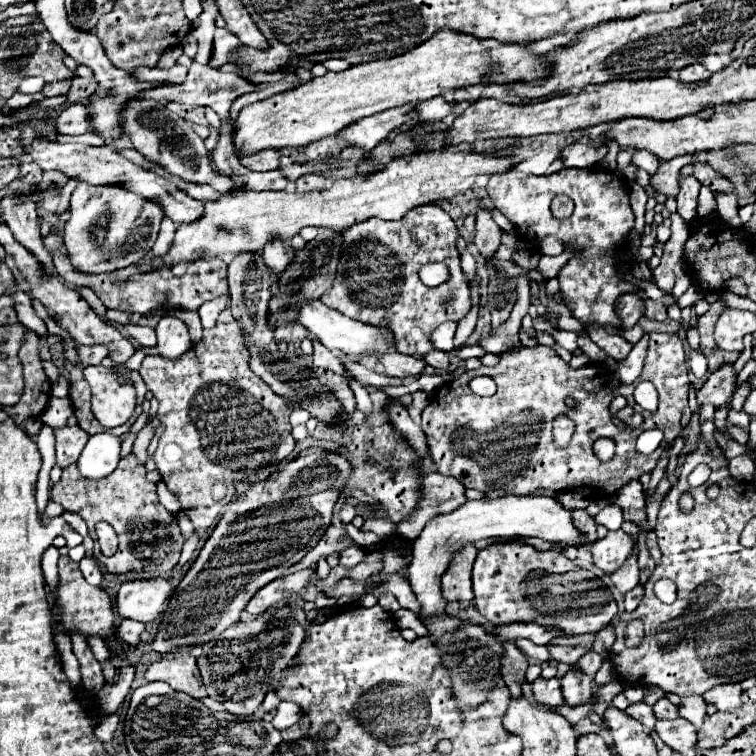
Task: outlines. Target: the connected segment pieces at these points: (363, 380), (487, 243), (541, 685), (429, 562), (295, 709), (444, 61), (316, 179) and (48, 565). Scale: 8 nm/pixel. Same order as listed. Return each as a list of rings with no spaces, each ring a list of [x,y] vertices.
[[[343,355],[341,360],[346,372],[364,386],[372,385],[382,388],[388,385],[410,385],[420,377],[420,375],[406,378],[389,377],[384,373],[383,366],[377,357],[364,357],[363,362],[352,362],[347,355]]]
[[[484,207],[476,209],[476,237],[474,243],[482,257],[492,257],[500,245],[500,227],[492,221],[490,211]]]
[[[538,677],[532,683],[532,693],[534,693],[534,699],[542,705],[548,705],[548,707],[564,705],[564,699],[562,699],[562,693],[560,693],[560,681],[556,677],[554,679]]]
[[[506,495],[500,499],[482,499],[482,501],[466,501],[460,509],[438,515],[422,529],[420,537],[412,543],[412,561],[408,565],[410,573],[410,585],[412,591],[420,603],[418,619],[422,623],[428,623],[436,617],[446,617],[446,599],[442,597],[440,589],[440,577],[446,571],[452,553],[460,547],[474,543],[478,539],[486,537],[538,537],[552,543],[562,545],[576,545],[586,551],[592,549],[592,543],[588,541],[588,535],[582,533],[574,521],[572,511],[562,507],[554,497],[546,495]]]
[[[282,701],[282,703],[278,705],[278,709],[276,709],[276,715],[272,717],[272,725],[282,731],[282,729],[288,729],[288,727],[292,727],[294,723],[298,723],[300,717],[302,717],[302,711],[300,711],[298,705]]]
[[[444,27],[408,53],[390,59],[358,63],[338,73],[328,71],[326,75],[314,77],[312,81],[302,83],[294,89],[244,107],[232,131],[234,153],[242,157],[262,149],[302,147],[338,133],[344,129],[344,125],[350,125],[360,117],[406,103],[420,103],[430,97],[444,95],[452,89],[476,85],[484,79],[498,83],[542,83],[542,79],[548,75],[548,67],[548,61],[526,53],[526,49],[520,45],[500,43],[494,39],[478,39]]]
[[[315,173],[304,175],[300,177],[294,185],[296,191],[312,191],[313,189],[322,189],[325,187],[326,178]]]
[[[50,545],[50,547],[44,551],[44,555],[42,555],[42,571],[44,571],[44,579],[46,579],[48,587],[56,585],[56,577],[58,577],[58,573],[56,573],[56,563],[58,563],[58,557],[60,557],[58,547],[52,547],[52,545]]]

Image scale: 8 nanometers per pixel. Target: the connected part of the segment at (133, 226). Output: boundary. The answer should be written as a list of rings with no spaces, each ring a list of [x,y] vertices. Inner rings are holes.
[[[86,181],[78,183],[70,199],[70,219],[62,237],[72,265],[84,273],[106,273],[140,261],[154,245],[164,209],[156,201],[144,201],[124,185],[94,187]]]

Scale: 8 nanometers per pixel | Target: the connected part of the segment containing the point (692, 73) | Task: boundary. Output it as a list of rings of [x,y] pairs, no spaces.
[[[700,63],[688,65],[684,71],[680,71],[680,81],[684,81],[684,83],[704,81],[704,79],[708,79],[708,77],[710,77],[710,71],[708,71],[704,65],[700,65]]]

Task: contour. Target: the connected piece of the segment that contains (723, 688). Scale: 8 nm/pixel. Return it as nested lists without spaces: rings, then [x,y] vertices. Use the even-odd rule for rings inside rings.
[[[730,683],[730,685],[720,685],[714,687],[712,691],[704,693],[704,701],[714,705],[722,713],[734,713],[742,707],[742,687],[740,683]]]

